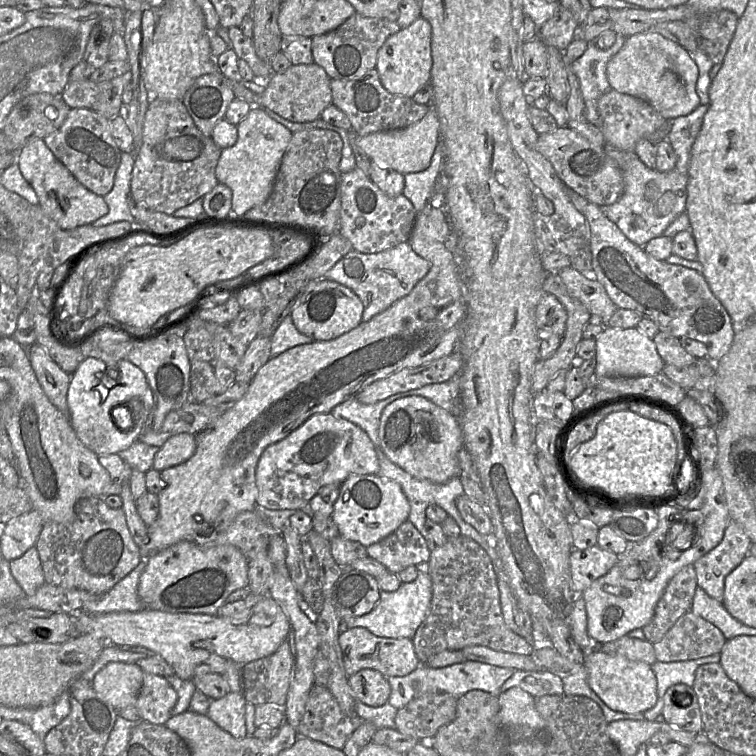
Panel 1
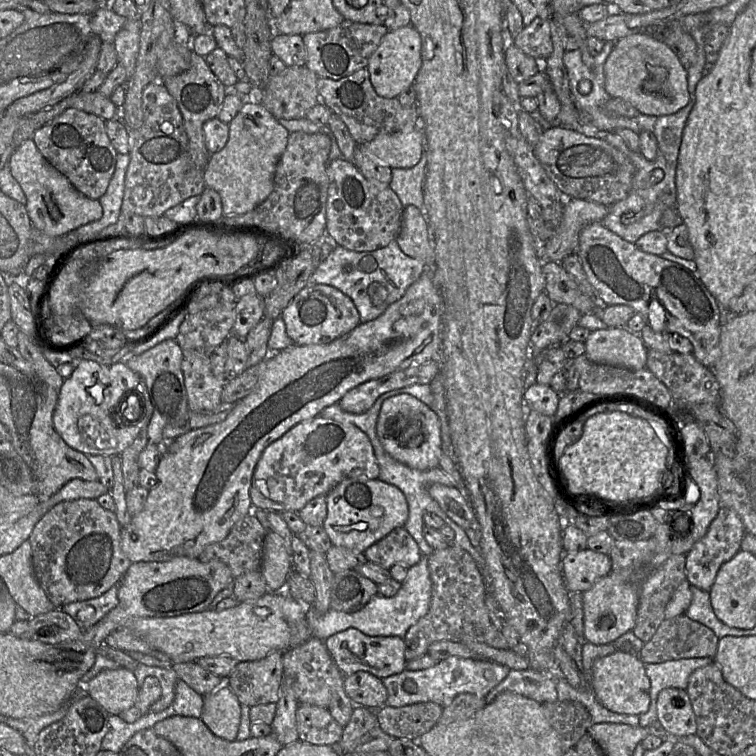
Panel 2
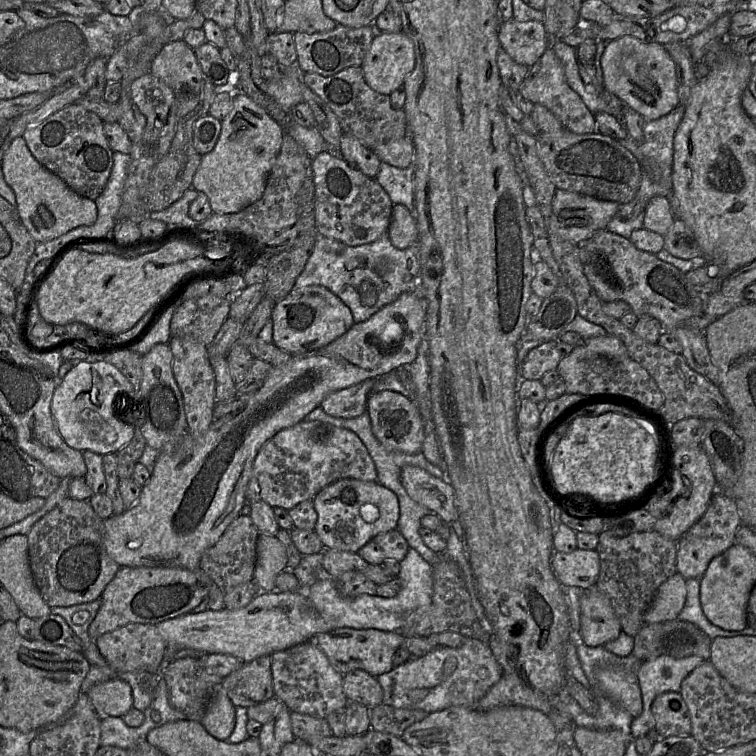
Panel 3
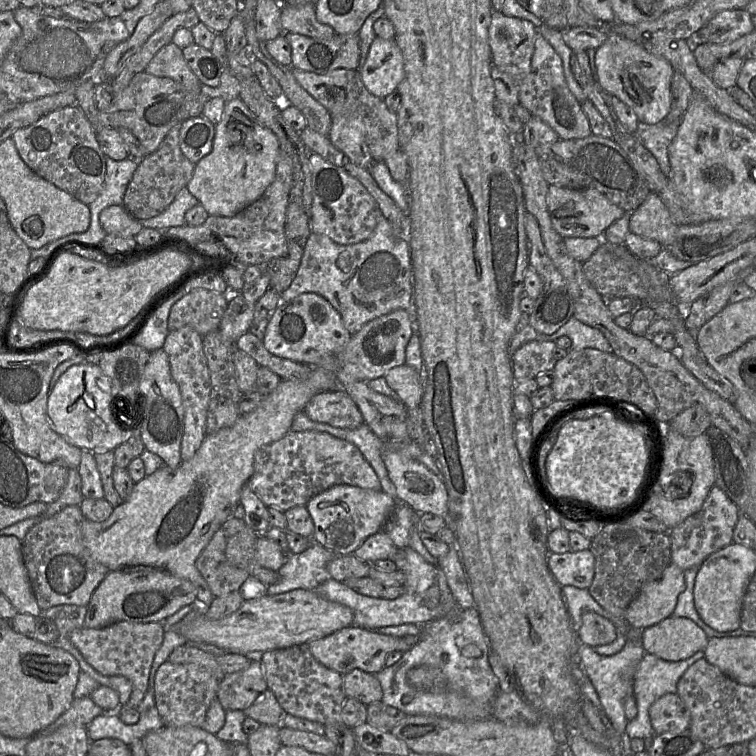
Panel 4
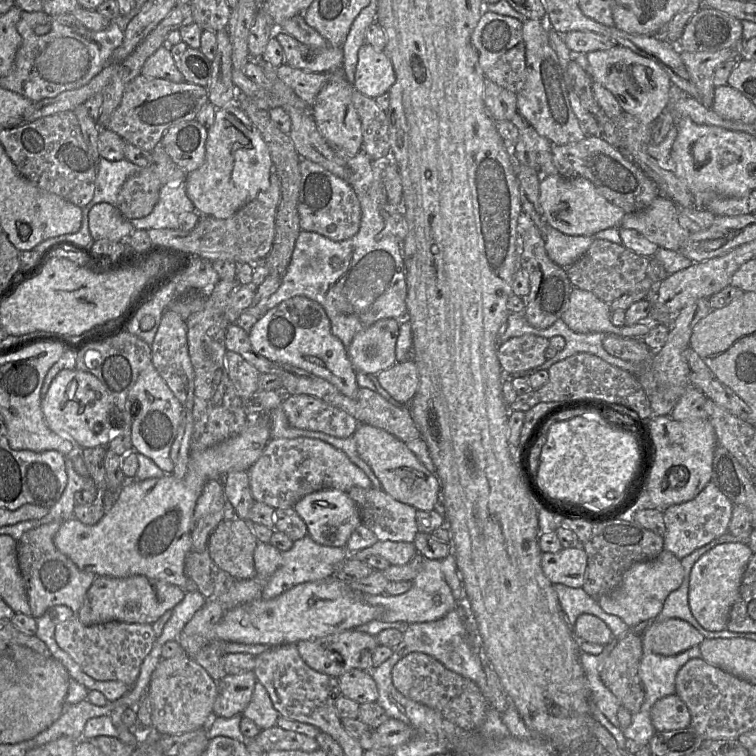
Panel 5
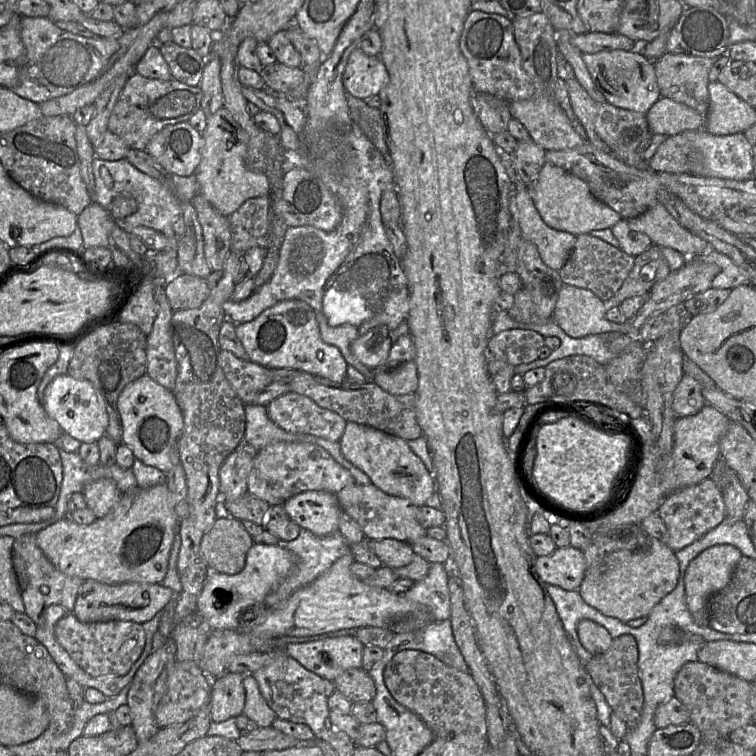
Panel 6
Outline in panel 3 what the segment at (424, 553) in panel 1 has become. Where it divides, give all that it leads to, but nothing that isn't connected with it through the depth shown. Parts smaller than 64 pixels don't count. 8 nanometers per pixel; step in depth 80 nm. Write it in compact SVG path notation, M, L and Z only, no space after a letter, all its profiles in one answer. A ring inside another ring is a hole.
M398 529L382 533L364 545L357 554L368 564L381 565L385 560L402 561L410 546Z

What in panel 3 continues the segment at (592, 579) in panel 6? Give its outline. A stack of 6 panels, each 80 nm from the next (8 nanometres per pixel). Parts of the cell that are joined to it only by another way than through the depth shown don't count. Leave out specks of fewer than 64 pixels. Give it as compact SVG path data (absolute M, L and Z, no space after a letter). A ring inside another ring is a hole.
M676 573L657 589L643 616L644 624L654 624L678 619L687 597L686 579Z

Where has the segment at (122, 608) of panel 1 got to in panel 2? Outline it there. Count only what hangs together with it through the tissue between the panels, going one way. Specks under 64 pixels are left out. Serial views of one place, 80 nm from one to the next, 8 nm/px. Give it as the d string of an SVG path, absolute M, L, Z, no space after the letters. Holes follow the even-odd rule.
M116 584L99 597L69 603L60 609L70 615L84 633L117 606L118 587Z

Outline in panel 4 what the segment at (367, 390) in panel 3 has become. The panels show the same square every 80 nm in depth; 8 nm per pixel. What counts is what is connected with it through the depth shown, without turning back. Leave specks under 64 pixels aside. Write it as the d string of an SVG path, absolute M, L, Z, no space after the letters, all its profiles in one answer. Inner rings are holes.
M340 388L313 396L303 412L315 422L337 428L355 429L363 423L356 403Z

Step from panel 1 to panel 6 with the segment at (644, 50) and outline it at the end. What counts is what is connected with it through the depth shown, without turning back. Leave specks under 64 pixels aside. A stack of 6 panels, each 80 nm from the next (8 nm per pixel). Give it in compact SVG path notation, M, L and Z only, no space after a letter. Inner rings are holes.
M613 50L582 54L582 60L589 71L596 88L607 103L646 114L651 106L661 98L654 61L636 50Z

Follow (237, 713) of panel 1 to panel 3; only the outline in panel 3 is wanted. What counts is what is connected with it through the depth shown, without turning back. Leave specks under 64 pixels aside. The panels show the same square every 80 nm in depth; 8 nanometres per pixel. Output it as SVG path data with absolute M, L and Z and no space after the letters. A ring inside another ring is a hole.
M219 686L212 693L201 723L210 735L227 741L235 727L235 713L236 707L222 686Z

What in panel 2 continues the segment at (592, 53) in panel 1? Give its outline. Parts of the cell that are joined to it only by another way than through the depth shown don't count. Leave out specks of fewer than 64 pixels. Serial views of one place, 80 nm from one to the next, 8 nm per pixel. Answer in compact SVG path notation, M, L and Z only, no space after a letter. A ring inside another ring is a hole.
M605 41L605 45L602 51L594 58L594 68L588 68L582 60L581 51L579 49L566 51L563 55L563 63L567 71L569 86L571 94L573 95L575 104L578 109L588 113L591 119L591 123L600 131L600 132L611 132L613 130L627 128L635 133L639 134L640 132L650 132L652 133L654 124L657 121L657 117L639 115L634 118L615 116L607 114L604 111L604 104L611 98L605 90L605 73L604 73L604 64L611 53L614 46L614 42Z

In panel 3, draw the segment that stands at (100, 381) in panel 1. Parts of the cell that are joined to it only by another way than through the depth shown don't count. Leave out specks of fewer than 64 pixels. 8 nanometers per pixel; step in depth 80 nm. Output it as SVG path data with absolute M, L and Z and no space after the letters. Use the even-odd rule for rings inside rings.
M81 361L65 375L53 393L50 410L59 434L74 449L100 455L116 453L135 434L136 423L128 423L118 415L119 405L127 394L135 397L134 388L114 365Z

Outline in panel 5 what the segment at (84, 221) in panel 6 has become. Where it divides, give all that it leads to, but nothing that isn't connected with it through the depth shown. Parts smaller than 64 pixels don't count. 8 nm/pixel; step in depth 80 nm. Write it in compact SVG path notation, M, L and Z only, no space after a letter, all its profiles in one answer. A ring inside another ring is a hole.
M105 202L91 208L88 213L88 227L94 241L107 239L117 242L128 238L136 230L115 205Z

